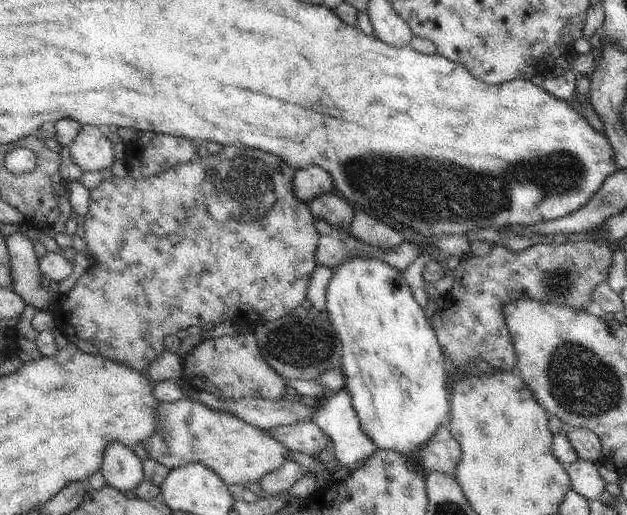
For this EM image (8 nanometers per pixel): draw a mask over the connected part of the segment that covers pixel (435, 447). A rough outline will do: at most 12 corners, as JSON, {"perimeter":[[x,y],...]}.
{"perimeter":[[448,426],[417,452],[427,473],[456,475],[460,446]]}

